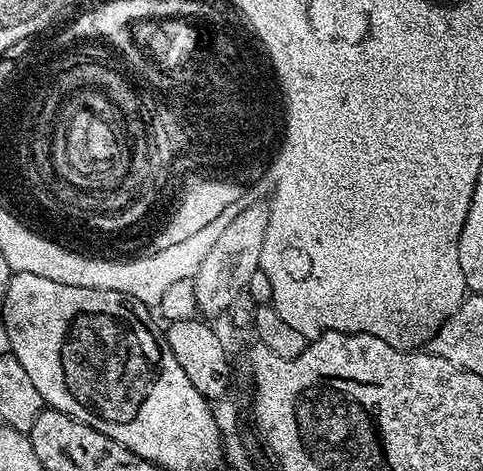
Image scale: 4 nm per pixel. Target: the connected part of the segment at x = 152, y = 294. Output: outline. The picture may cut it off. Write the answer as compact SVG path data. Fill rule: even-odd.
M205 227L201 232L194 233L193 236L186 237L181 244L170 245L163 252L157 252L155 255L149 255L145 260L136 260L131 262L129 266L111 265L113 270L95 270L95 264L106 264L105 262L92 262L91 268L79 274L79 282L75 285L77 288L101 288L109 292L121 292L126 298L133 298L137 302L142 302L144 306L154 307L160 300L161 296L165 296L165 292L172 284L177 284L177 280L185 280L186 278L194 279L198 274L201 264L205 260L205 256L210 252L213 245L212 227Z

